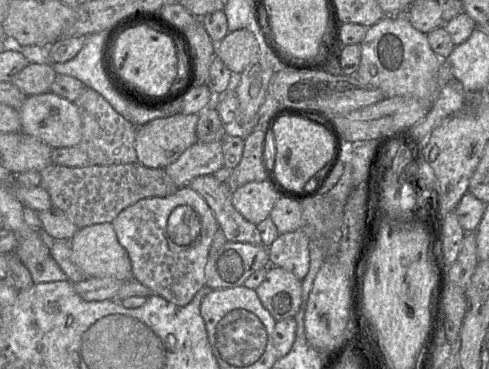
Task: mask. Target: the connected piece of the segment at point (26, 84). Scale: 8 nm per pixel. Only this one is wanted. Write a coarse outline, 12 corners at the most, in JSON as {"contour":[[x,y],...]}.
{"contour":[[30,62],[11,81],[25,95],[50,92],[57,73]]}

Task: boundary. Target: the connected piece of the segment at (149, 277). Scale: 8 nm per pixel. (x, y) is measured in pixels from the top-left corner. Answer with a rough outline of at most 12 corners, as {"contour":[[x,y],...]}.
{"contour":[[188,185],[111,223],[133,279],[185,306],[219,225]]}

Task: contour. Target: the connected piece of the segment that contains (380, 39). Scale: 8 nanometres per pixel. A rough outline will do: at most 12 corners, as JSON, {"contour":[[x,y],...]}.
{"contour":[[404,15],[367,29],[355,73],[434,103],[442,59]]}

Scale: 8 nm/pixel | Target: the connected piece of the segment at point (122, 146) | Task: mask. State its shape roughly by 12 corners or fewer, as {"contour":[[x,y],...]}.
{"contour":[[85,86],[73,103],[90,164],[138,162],[136,125]]}

